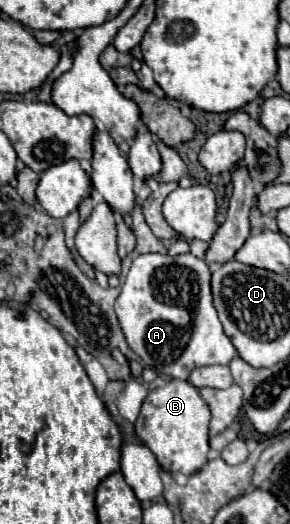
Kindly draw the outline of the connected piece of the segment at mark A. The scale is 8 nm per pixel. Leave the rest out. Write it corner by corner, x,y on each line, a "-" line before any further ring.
149,253
133,259
131,269
125,277
125,283
121,285
121,293
115,301
115,313
119,317
119,325
123,329
123,335
129,347
143,359
145,365
149,365
159,375
185,381
191,369
195,367
227,365
235,357
235,347
223,333
217,311
211,303
209,281
211,281
211,271
207,263
203,259
193,257
191,253
177,255
177,257

